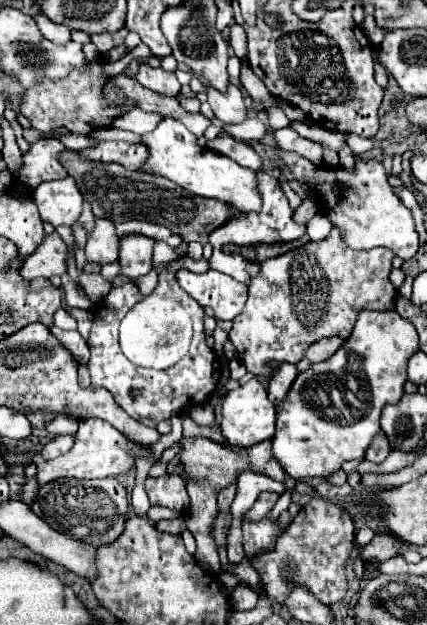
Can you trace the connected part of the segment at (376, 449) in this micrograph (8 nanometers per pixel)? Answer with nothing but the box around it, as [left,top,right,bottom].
[364,432,390,464]

